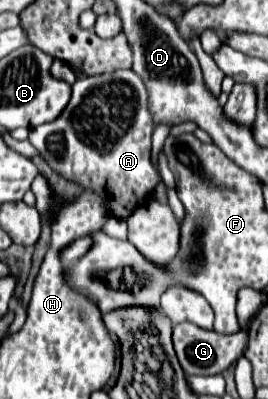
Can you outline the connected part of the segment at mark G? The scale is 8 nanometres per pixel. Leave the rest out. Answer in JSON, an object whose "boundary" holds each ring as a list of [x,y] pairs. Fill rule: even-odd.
{"boundary":[[[178,323],[174,325],[172,339],[174,339],[178,361],[186,375],[218,375],[224,369],[228,369],[230,363],[234,363],[238,357],[244,355],[248,335],[246,331],[238,331],[234,335],[220,335],[216,331],[200,329],[198,325],[192,325],[192,323]]]}

